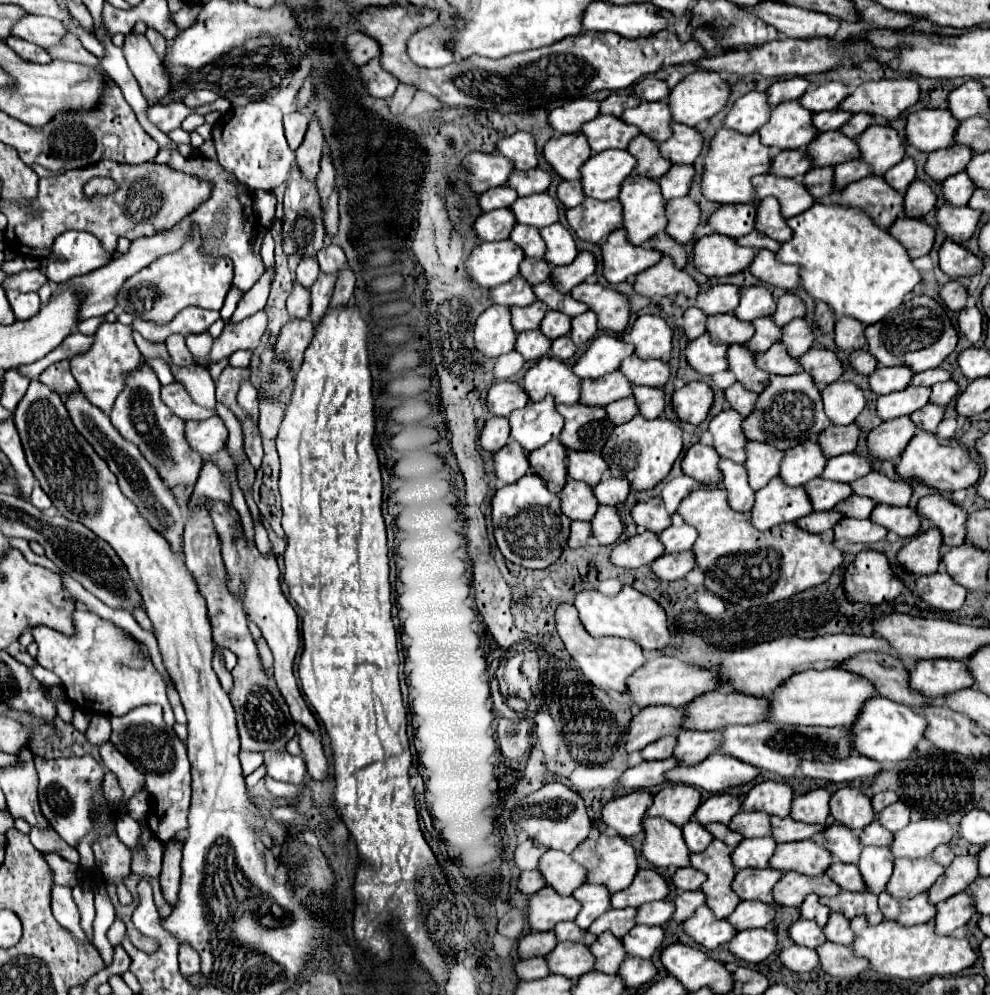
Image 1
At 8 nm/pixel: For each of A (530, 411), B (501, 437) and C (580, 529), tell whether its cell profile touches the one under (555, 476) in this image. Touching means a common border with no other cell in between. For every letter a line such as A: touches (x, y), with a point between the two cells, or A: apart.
A: touches (543, 445)
B: apart
C: apart

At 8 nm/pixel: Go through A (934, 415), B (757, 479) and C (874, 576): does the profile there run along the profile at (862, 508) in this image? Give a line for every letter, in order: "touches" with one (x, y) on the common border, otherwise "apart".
A: apart
B: apart
C: apart

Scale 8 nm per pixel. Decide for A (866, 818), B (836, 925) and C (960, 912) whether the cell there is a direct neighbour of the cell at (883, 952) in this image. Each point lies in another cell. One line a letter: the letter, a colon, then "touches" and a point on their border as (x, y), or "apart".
A: apart
B: touches (852, 931)
C: touches (936, 932)

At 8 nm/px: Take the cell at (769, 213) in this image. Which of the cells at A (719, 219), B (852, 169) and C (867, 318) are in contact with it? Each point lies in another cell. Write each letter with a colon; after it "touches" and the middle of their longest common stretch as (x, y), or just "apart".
A: touches (754, 217)
B: apart
C: touches (791, 232)

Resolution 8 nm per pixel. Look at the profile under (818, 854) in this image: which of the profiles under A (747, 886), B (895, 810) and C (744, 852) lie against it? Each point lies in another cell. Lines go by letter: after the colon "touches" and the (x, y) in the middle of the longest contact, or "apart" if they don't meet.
A: touches (776, 869)
B: apart
C: touches (772, 854)

